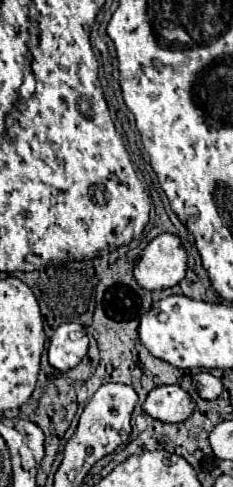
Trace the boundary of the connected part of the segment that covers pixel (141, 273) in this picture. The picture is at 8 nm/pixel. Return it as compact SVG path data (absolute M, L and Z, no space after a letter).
M163 233L159 237L155 237L151 243L147 243L147 247L141 251L139 263L133 269L135 281L143 289L149 289L149 291L167 289L167 287L177 285L185 277L185 271L187 271L187 253L185 253L179 237L171 235L171 233Z

